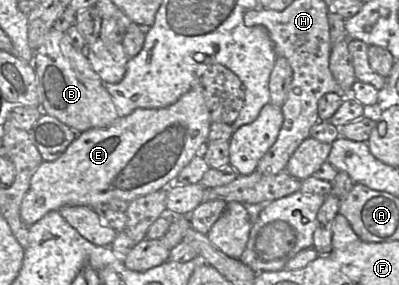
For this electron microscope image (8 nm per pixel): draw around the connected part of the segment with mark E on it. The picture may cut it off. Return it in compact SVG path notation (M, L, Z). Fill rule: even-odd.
M200 82L195 84L191 90L182 95L174 104L160 109L135 109L131 114L125 117L119 117L111 125L106 128L93 128L85 132L78 133L76 139L68 146L66 151L55 161L47 162L43 161L38 169L33 174L30 180L30 187L25 194L20 208L20 216L22 221L31 226L40 219L42 219L47 213L54 210L59 210L63 206L97 206L108 203L114 199L120 199L127 202L131 202L138 197L150 194L157 190L167 188L169 185L173 185L176 177L180 171L190 163L190 161L199 154L207 144L207 138L210 131L212 122L210 114L205 104L203 88Z

